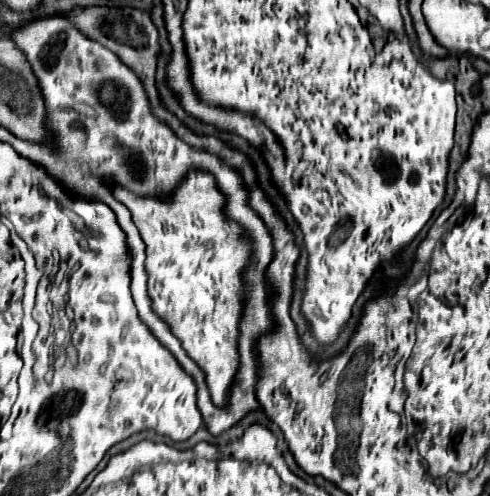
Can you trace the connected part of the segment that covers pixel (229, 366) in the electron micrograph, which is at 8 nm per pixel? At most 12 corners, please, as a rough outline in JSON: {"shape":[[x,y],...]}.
{"shape":[[208,172],[170,204],[120,186],[154,312],[224,404],[247,232]]}

